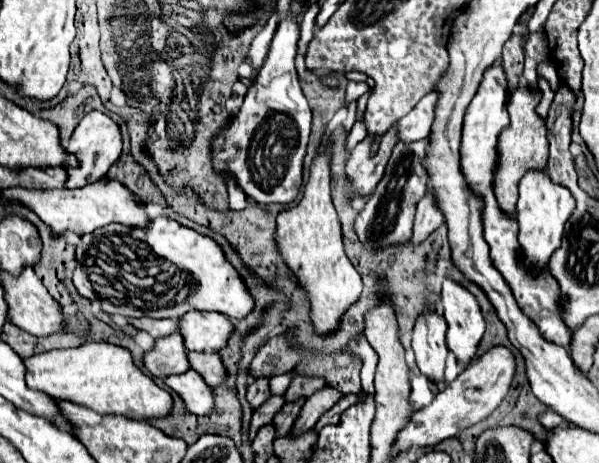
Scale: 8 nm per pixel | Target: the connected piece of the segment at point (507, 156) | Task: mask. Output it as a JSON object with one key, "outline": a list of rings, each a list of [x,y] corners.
{"outline":[[[528,85],[516,87],[510,93],[508,101],[508,113],[510,113],[510,125],[504,129],[500,135],[500,173],[496,173],[496,199],[500,207],[506,213],[514,213],[516,209],[516,199],[518,199],[518,181],[520,177],[532,169],[540,167],[544,169],[548,163],[548,129],[546,129],[546,119],[542,119],[536,113],[536,107],[542,99],[540,89],[532,89]]]}

